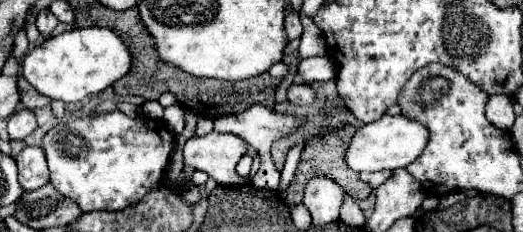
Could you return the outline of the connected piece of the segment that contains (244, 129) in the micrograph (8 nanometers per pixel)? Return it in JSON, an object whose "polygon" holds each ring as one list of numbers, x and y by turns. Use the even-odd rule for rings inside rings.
{"polygon":[[256,104,238,116,236,114,218,116,214,120,214,132,238,134,250,146,254,146,256,152,264,160,270,160,272,142,278,136,292,132,298,124,300,124,300,120,296,120,294,116,282,116,282,114,276,114,276,112]]}

